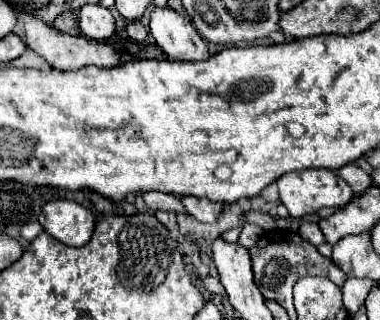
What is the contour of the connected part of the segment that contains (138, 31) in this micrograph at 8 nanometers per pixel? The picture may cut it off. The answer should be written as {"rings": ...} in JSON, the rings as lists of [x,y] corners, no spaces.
{"rings":[[[134,21],[134,23],[128,23],[126,31],[128,31],[130,39],[134,39],[134,41],[144,41],[144,39],[146,39],[146,35],[148,35],[148,31],[144,29],[144,25],[140,25],[138,21]]]}

